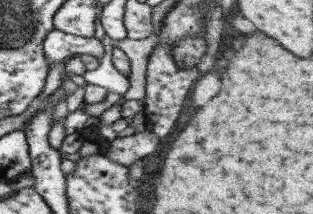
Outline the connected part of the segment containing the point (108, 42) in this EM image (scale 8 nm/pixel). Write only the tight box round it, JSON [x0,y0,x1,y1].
[82,34,129,95]

